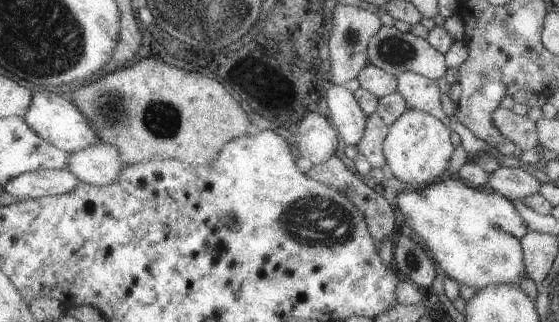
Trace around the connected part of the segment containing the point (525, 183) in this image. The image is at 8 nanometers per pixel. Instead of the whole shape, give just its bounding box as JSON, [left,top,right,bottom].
[486,167,539,201]

